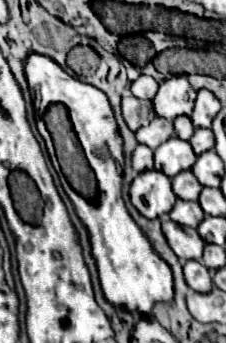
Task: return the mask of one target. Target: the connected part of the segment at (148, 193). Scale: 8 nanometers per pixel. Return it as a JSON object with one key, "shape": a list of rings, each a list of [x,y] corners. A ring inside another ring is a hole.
{"shape":[[[145,170],[135,176],[131,184],[131,204],[145,216],[145,218],[159,218],[167,214],[177,196],[171,190],[171,180],[163,176],[163,172]]]}

